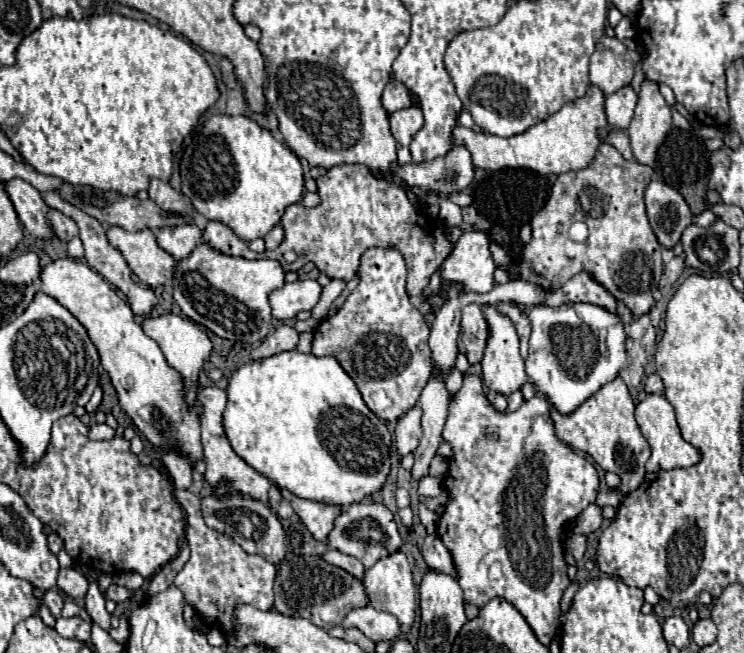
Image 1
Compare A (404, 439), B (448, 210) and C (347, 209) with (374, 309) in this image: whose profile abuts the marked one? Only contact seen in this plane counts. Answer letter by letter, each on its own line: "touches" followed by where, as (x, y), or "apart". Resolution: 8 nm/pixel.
A: touches (406, 411)
B: apart
C: touches (404, 262)

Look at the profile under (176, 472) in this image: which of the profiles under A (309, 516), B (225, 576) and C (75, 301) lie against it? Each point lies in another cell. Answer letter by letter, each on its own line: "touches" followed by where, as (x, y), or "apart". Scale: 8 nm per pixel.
A: apart
B: touches (180, 488)
C: touches (181, 451)

